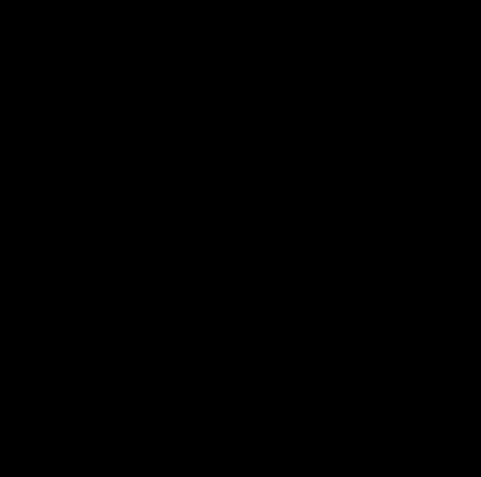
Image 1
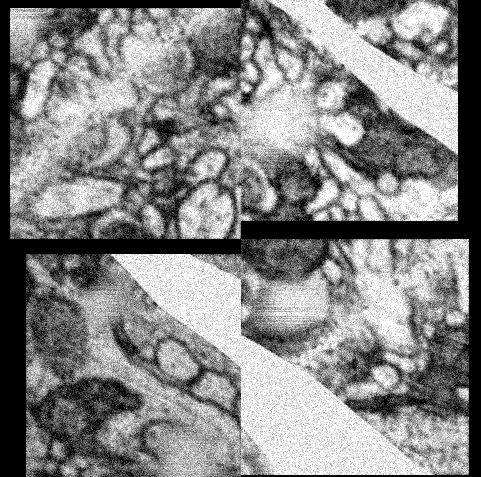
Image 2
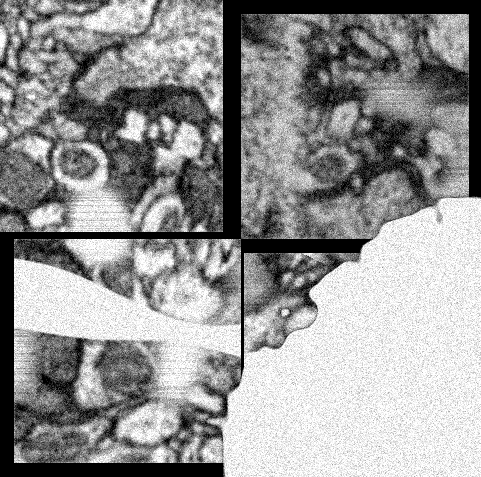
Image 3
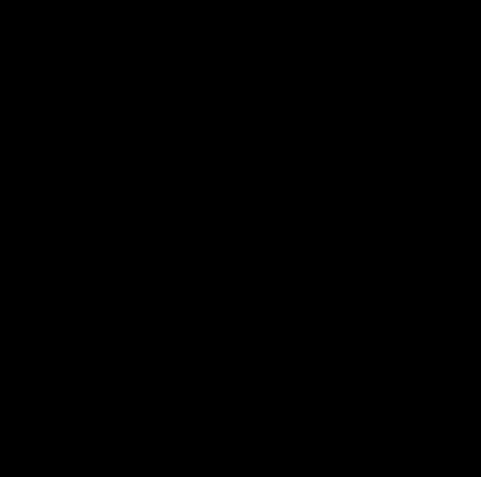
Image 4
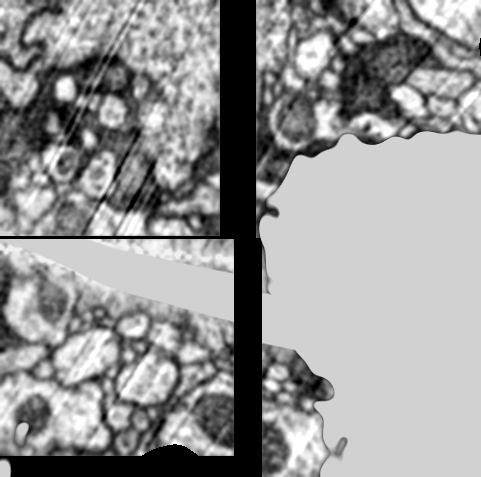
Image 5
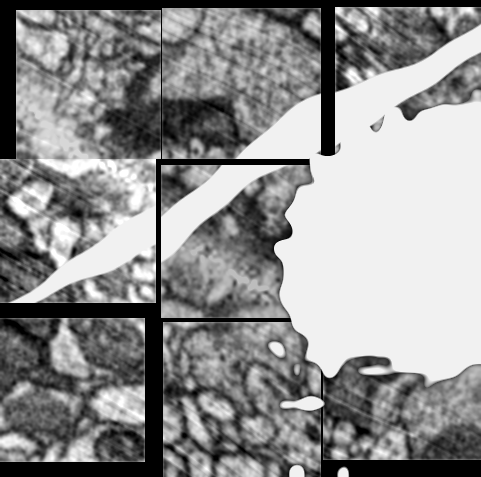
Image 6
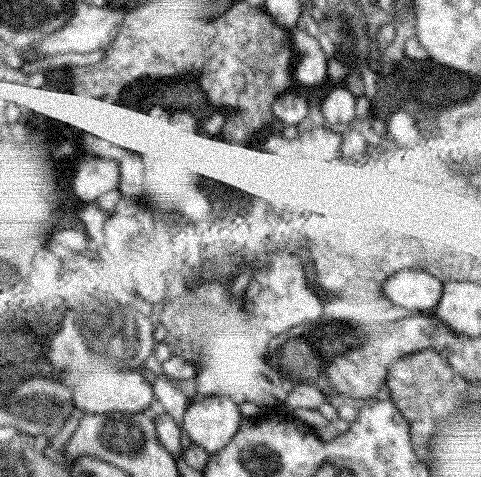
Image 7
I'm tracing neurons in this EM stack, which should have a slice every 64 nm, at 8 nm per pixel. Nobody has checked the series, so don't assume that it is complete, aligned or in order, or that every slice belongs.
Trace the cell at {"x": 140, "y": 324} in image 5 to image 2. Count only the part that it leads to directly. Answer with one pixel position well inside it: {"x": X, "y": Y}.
{"x": 161, "y": 158}

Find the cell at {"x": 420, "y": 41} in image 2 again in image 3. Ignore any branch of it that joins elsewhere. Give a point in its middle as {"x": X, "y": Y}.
{"x": 131, "y": 10}

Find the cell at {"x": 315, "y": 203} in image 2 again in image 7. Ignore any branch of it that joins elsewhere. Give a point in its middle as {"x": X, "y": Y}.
{"x": 96, "y": 177}

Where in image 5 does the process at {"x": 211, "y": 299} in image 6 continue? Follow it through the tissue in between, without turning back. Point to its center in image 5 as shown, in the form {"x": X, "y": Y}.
{"x": 99, "y": 178}

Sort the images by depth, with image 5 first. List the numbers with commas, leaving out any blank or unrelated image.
5, 3, 6, 7, 2

